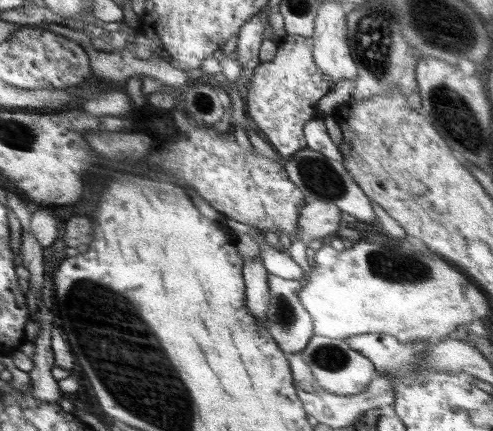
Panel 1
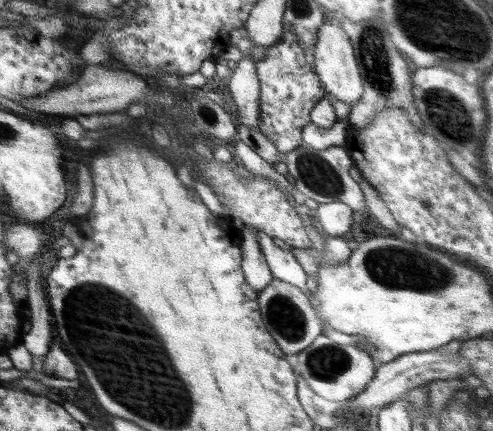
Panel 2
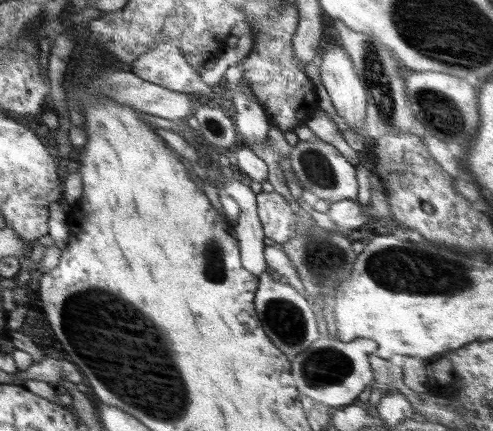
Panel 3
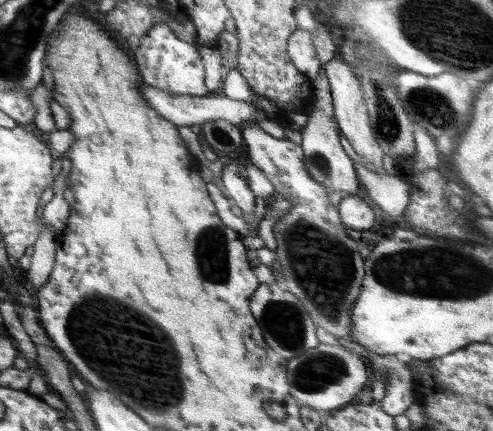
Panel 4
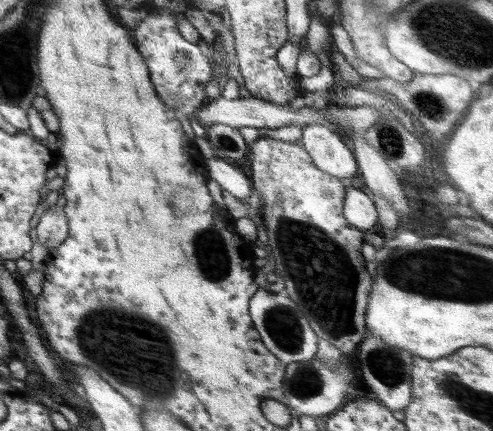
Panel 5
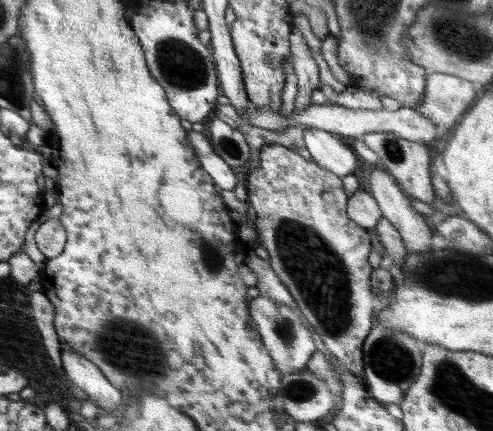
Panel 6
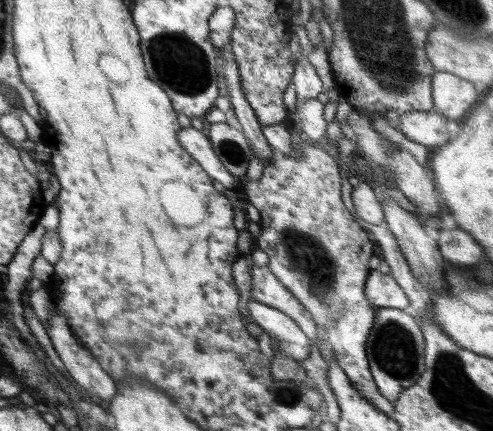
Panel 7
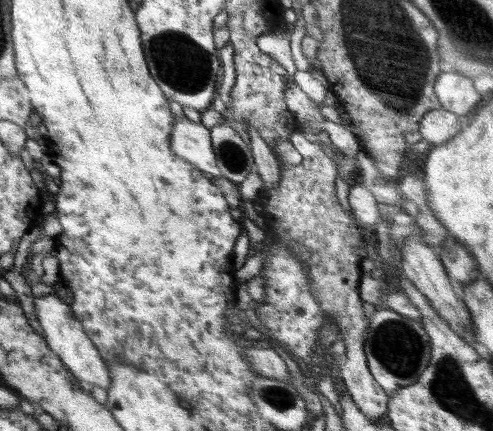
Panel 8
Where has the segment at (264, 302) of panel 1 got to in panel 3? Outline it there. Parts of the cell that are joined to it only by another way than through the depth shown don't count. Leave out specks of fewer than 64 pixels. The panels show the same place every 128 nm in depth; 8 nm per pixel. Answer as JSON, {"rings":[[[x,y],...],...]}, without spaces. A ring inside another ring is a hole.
{"rings":[[[237,176],[223,179],[222,189],[239,204],[240,213],[234,227],[239,242],[242,267],[259,280],[267,275],[268,266],[264,258],[264,234],[262,223],[256,210],[257,196],[250,187],[243,184]]]}

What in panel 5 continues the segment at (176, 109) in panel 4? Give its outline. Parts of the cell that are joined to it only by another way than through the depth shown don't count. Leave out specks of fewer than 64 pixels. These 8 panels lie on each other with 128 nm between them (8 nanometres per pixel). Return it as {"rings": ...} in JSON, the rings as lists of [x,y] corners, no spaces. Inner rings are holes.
{"rings":[[[221,96],[218,99],[211,99],[204,102],[204,105],[198,107],[196,111],[196,120],[198,123],[204,123],[204,125],[211,125],[217,123],[223,123],[235,128],[251,127],[256,129],[278,129],[286,125],[294,125],[298,123],[300,128],[305,128],[308,124],[324,124],[326,127],[333,123],[338,125],[346,132],[361,132],[371,128],[376,121],[380,119],[380,112],[374,107],[364,105],[361,107],[348,107],[346,105],[336,105],[329,103],[325,109],[314,110],[314,108],[304,107],[301,109],[294,109],[288,104],[279,105],[273,102],[268,102],[256,97],[240,97],[239,99],[226,100]]]}

